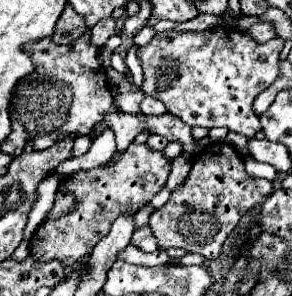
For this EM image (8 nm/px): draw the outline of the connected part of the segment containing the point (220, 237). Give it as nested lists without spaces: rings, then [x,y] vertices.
[[[211,143],[195,159],[187,183],[171,193],[171,199],[157,209],[149,227],[153,229],[159,249],[181,247],[187,253],[199,253],[207,261],[217,259],[223,251],[223,243],[237,227],[239,219],[263,203],[273,193],[273,183],[267,179],[255,179],[247,175],[243,157],[229,143]]]

